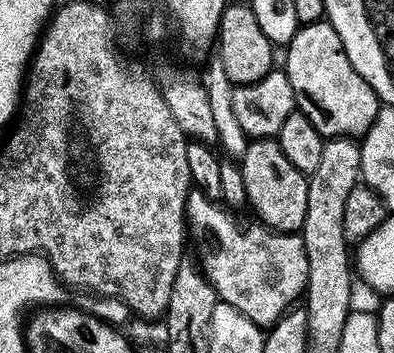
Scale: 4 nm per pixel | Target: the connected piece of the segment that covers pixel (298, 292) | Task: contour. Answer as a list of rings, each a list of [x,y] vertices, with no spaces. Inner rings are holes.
[[[193,190],[187,199],[187,223],[190,231],[203,240],[207,236],[207,245],[203,248],[201,267],[207,273],[208,280],[217,290],[220,301],[245,314],[257,327],[264,330],[274,328],[275,323],[286,312],[291,311],[304,299],[309,282],[309,254],[305,250],[302,235],[286,232],[273,232],[255,222],[247,233],[235,224],[236,218],[230,211],[225,210],[222,203],[209,200],[203,191]]]

